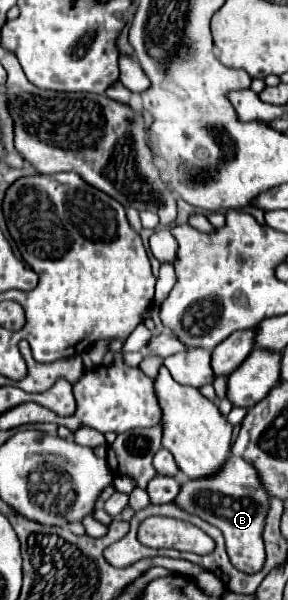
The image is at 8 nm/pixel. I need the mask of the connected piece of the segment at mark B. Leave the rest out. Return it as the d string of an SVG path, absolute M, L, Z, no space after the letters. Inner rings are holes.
M229 456L219 474L205 480L187 480L185 484L181 484L181 492L175 498L175 504L217 526L225 536L227 556L231 564L245 574L255 574L265 564L265 546L261 532L265 528L265 512L269 512L269 500L271 496L265 492L265 486L261 486L257 470L247 464L247 460Z

